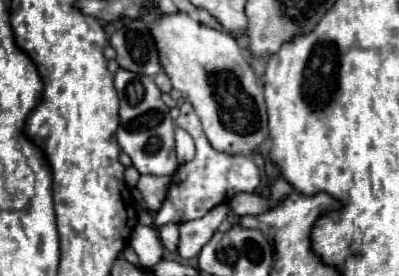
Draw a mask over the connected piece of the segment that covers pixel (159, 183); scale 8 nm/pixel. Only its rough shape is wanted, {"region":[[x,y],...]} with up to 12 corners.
{"region":[[139,177],[137,189],[143,199],[155,199],[155,213],[165,199],[171,177]]}

